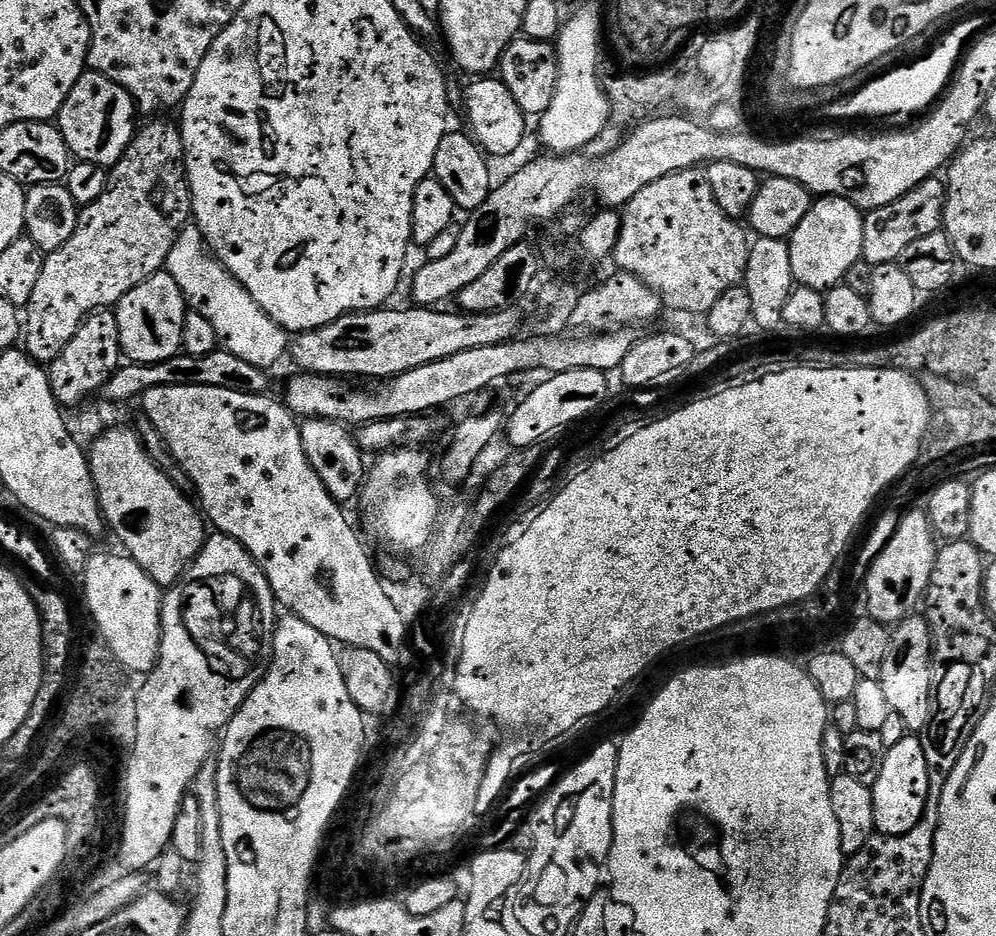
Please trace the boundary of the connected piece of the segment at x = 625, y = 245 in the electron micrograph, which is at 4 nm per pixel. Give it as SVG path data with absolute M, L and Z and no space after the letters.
M701 167L688 168L652 182L625 205L612 260L619 271L634 275L657 292L667 309L685 309L690 314L702 316L726 290L745 281L751 241L742 227L718 206L707 173Z

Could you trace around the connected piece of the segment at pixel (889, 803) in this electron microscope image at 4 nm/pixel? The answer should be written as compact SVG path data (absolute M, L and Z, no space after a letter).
M906 734L902 742L898 742L898 746L888 749L882 762L882 774L878 774L878 782L874 782L871 789L874 798L874 822L880 836L901 836L918 826L926 810L926 798L930 790L926 754L919 735Z

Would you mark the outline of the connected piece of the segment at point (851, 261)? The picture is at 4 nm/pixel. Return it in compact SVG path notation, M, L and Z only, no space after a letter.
M837 196L815 199L805 218L802 218L802 222L792 231L787 241L795 281L801 287L823 292L837 287L849 268L863 259L864 229L864 216L861 209L856 208L848 199Z

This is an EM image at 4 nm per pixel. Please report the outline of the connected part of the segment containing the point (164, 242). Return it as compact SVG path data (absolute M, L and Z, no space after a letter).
M148 122L145 128L143 125L137 131L120 161L112 165L102 198L81 207L78 226L74 234L70 234L70 242L45 255L42 274L26 309L26 327L22 332L22 344L29 359L41 366L56 361L58 354L66 350L70 338L78 334L87 316L97 310L111 309L123 296L130 294L134 286L161 271L167 265L170 250L174 250L178 234L192 220L192 195L184 175L184 143L180 129L175 123L152 123L156 122Z

